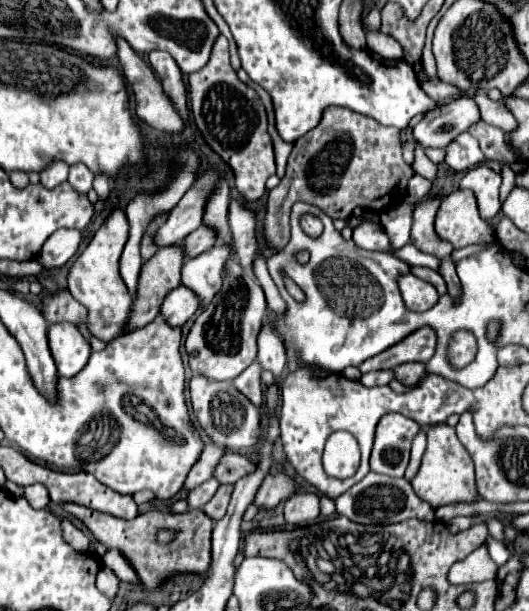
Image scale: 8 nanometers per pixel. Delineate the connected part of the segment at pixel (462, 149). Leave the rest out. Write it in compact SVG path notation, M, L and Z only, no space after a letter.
M468 132L460 134L452 144L448 145L448 148L446 148L446 164L456 172L466 172L466 170L470 170L478 164L480 166L486 164L488 168L502 172L502 164L488 160L480 150L478 140L474 140L474 136L470 136Z

